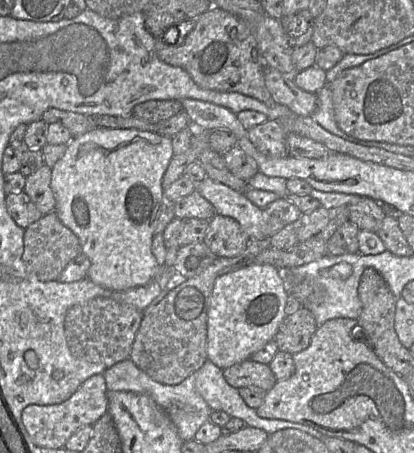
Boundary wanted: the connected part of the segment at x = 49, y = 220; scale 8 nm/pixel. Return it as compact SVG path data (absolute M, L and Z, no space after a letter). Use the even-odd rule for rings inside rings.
M54 211L43 215L24 229L22 262L27 277L41 282L57 281L66 266L82 254L77 236L59 220Z

